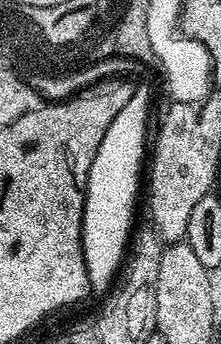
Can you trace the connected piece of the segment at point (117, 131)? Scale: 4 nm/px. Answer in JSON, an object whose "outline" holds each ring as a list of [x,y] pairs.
{"outline":[[[138,83],[133,97],[129,98],[128,104],[124,105],[106,130],[97,157],[90,167],[86,206],[83,208],[82,250],[88,287],[92,293],[106,293],[114,285],[114,278],[122,267],[129,246],[133,206],[137,200],[141,166],[143,164],[144,167],[147,154],[145,136],[150,102],[148,86]]]}

